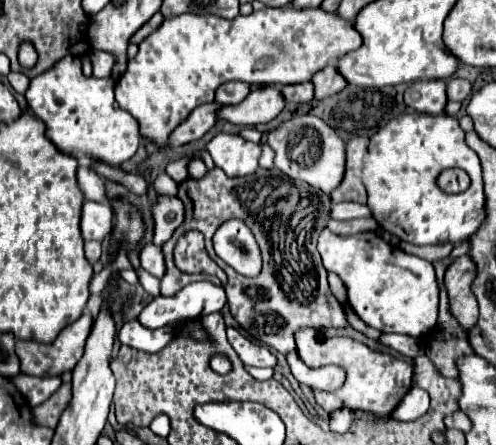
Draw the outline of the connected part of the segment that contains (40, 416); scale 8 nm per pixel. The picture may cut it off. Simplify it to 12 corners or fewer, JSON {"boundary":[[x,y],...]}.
{"boundary":[[66,373],[60,389],[32,409],[34,421],[54,429],[72,399]]}

